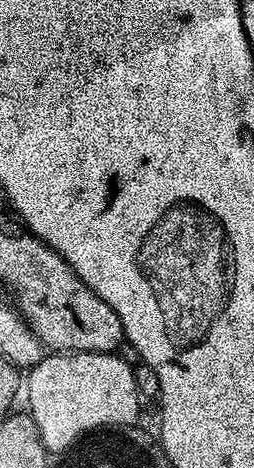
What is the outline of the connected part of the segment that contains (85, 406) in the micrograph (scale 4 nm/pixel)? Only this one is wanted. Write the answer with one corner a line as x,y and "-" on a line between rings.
67,352
43,355
41,362
29,369
28,386
33,391
34,414
42,428
44,443
62,447
87,434
93,428
110,428
113,424
134,426
138,420
138,380
134,372
121,360
121,355
108,352

